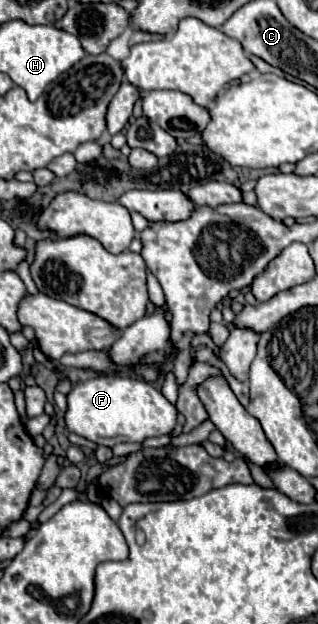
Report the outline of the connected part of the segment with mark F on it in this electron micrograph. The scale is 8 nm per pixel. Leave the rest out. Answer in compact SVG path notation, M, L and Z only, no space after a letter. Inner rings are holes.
M94 376L84 382L76 382L66 400L66 428L94 444L108 448L120 442L140 442L150 436L170 434L176 426L176 406L172 406L160 390L140 378Z

